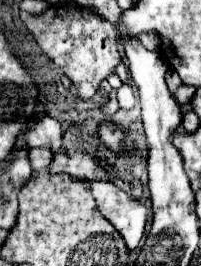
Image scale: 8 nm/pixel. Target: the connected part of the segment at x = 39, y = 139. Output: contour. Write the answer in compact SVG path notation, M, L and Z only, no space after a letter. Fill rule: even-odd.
M41 114L35 122L33 128L29 128L27 132L23 132L25 136L25 142L35 148L35 146L45 146L49 144L53 148L53 152L57 152L61 148L61 140L63 140L63 134L61 134L61 126L59 122L55 122L53 118L49 118L47 114Z

